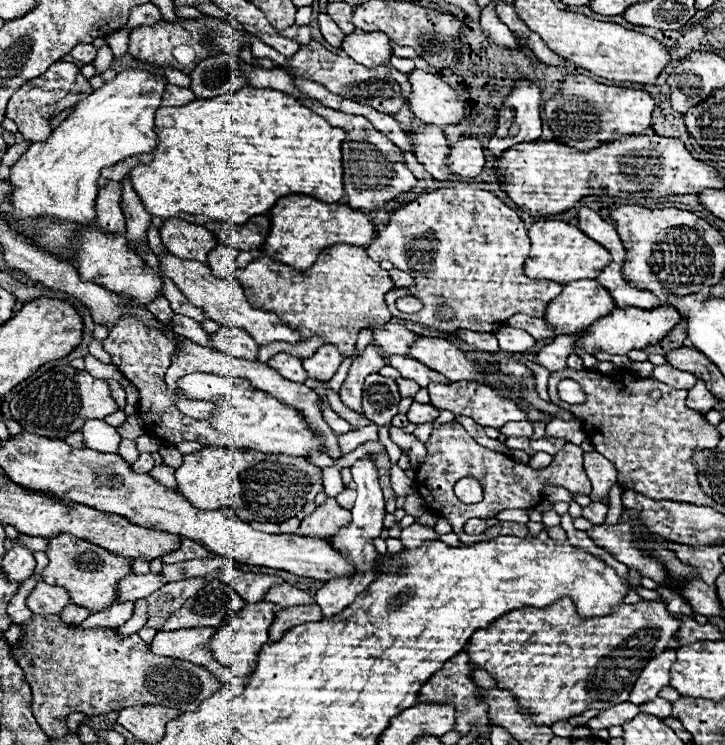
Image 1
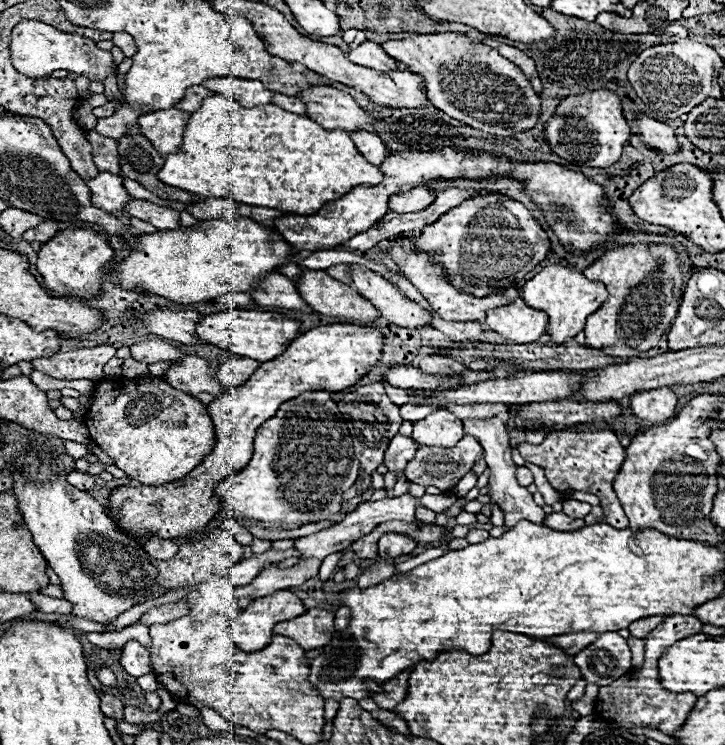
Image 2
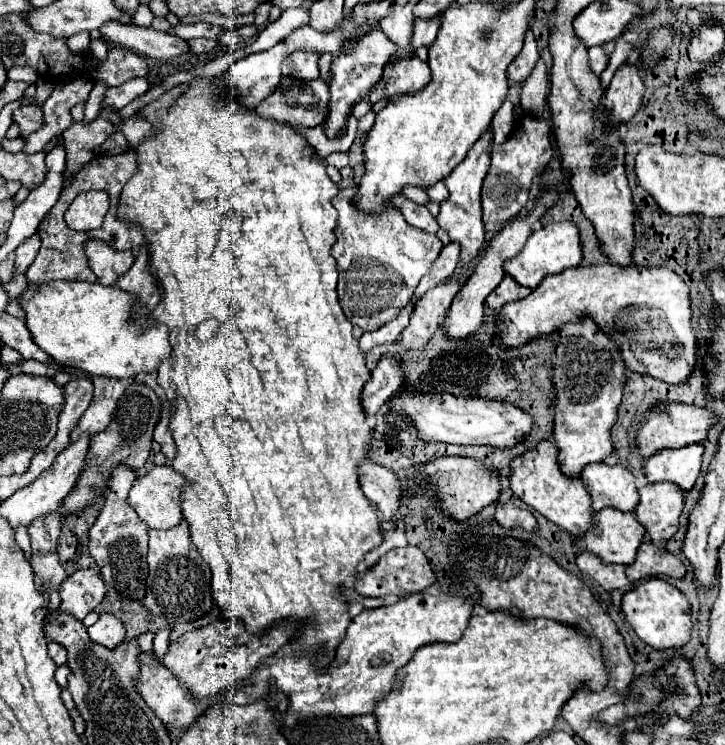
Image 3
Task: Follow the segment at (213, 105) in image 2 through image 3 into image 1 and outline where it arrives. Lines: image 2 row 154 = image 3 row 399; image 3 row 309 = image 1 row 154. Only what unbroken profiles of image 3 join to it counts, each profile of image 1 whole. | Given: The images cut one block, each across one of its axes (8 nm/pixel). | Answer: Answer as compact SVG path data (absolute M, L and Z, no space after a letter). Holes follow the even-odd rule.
M244 86L224 96L192 100L180 108L158 108L154 130L158 134L154 160L136 166L130 172L130 182L144 208L162 220L180 218L200 226L208 222L246 224L252 216L268 212L286 194L308 194L322 202L338 202L344 196L340 154L344 130L332 128L322 116L284 92Z

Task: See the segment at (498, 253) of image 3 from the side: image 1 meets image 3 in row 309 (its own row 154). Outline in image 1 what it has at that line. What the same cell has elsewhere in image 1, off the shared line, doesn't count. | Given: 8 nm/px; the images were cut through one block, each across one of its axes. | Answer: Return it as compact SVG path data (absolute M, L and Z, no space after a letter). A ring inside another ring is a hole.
M462 138L452 146L446 162L454 174L476 178L484 168L484 148L476 138Z

